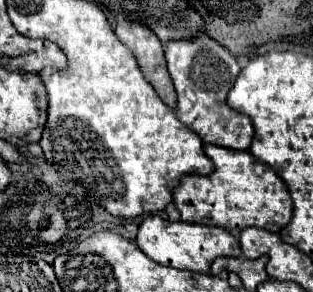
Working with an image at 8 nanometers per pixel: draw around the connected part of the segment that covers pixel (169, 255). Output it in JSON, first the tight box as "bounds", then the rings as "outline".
{"bounds":[137,214,239,272],"outline":[[[149,214],[139,224],[137,234],[137,246],[153,260],[163,266],[191,270],[191,272],[209,272],[211,262],[219,256],[239,256],[239,240],[221,226],[203,226],[203,224],[191,224],[191,222],[171,222],[167,218],[161,218],[159,214]]]}

